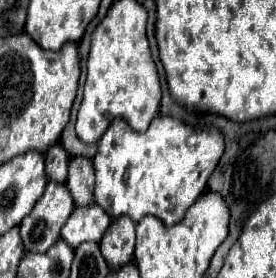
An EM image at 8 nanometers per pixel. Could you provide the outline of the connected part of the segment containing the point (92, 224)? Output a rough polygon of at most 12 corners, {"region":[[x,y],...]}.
{"region":[[95,202],[77,206],[61,230],[71,248],[99,242],[111,216]]}

